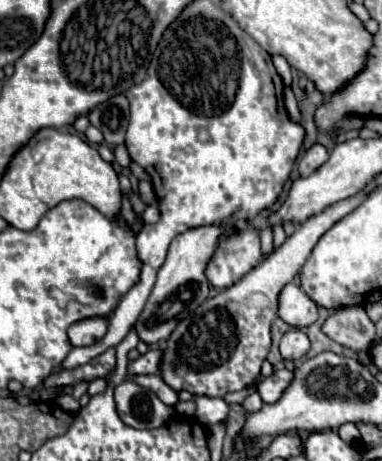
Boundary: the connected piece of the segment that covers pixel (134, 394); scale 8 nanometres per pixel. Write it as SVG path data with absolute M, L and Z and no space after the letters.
M130 379L114 389L114 401L120 419L134 429L156 429L172 417L172 409L164 405L156 393Z

